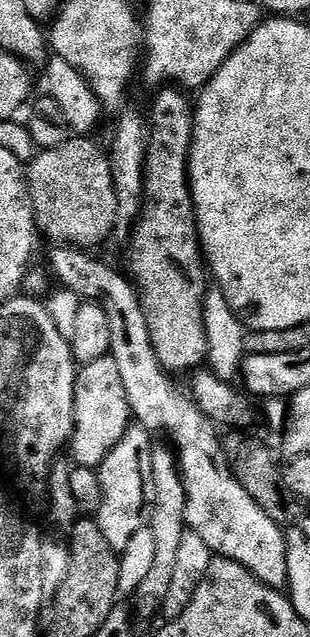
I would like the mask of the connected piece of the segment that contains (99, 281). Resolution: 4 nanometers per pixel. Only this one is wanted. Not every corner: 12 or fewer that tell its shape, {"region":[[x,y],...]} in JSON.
{"region":[[56,247],[51,276],[110,318],[133,418],[168,433],[188,529],[277,591],[288,538],[160,366],[135,284]]}

